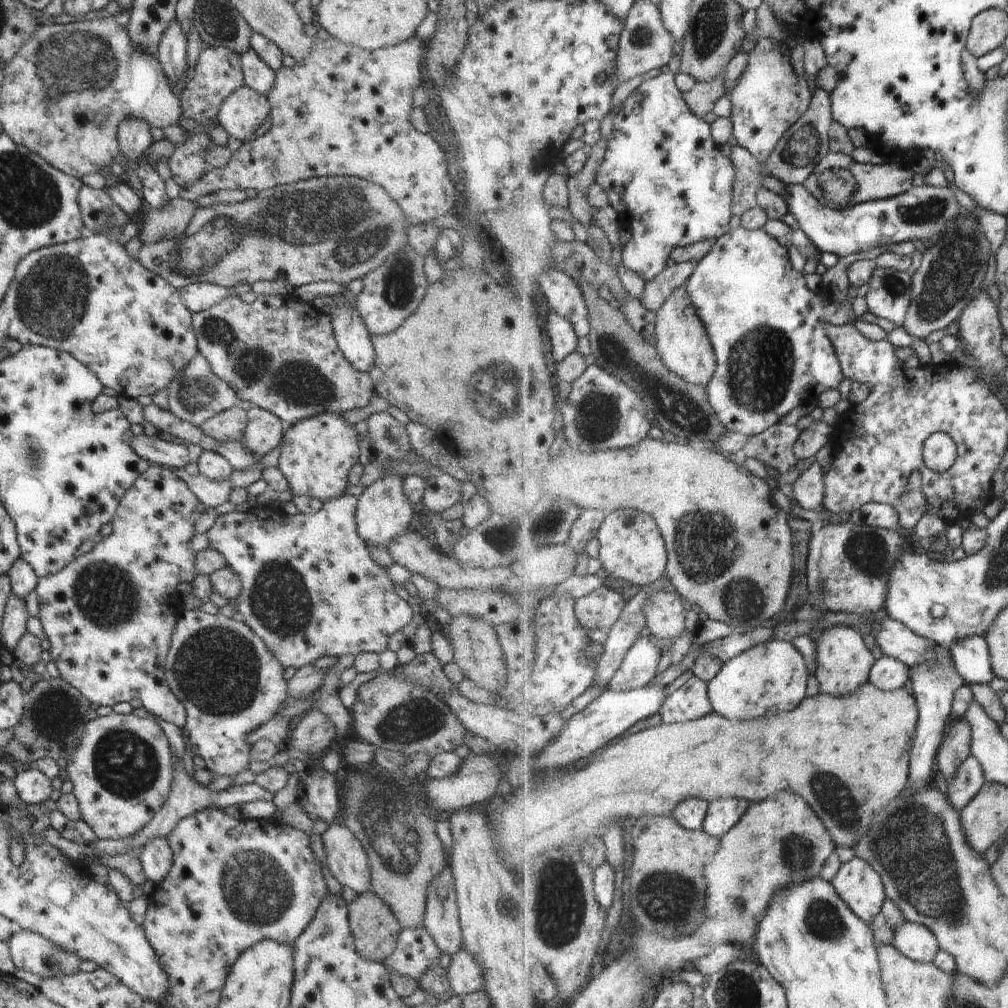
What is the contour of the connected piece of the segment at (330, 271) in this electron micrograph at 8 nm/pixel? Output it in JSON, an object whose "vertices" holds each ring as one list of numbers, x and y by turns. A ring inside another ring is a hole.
{"vertices":[[345,175,338,177,319,177,265,189,264,191,260,191,254,198,247,198,242,203,219,203,207,208,198,207,189,223,188,229,185,230,185,234,182,234,179,238,168,239,160,243,143,245,139,252,138,260,143,268,150,270,153,274,159,275,165,282,168,282,178,290,186,287,190,282,214,283,233,289,239,283,246,283,251,286,255,282,271,282,278,280,278,278,282,278,290,290,319,281,329,281,347,286,351,281,355,279,361,280,372,270,378,269,392,253,398,251,403,245,407,245,405,229,408,226,409,223,403,216,403,211,390,199,386,190,383,190,381,187,369,181,364,181,359,177,348,177]]}

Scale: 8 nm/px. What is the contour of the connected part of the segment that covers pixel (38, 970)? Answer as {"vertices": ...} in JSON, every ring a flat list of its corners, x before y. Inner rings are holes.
{"vertices":[[16,929,11,934,7,946,16,970,38,977,48,972,55,978,81,972,81,962,76,958,75,953,70,954,58,946,52,946,40,934]]}

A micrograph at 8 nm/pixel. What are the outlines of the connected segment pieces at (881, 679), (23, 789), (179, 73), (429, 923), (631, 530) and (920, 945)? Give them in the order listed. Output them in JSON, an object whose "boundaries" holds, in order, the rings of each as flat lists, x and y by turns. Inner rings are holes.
{"boundaries":[[[885,654,874,665,871,681,885,691,895,691,910,686,911,677,909,664]],[[33,768,17,774,13,784,18,799,26,805,43,805,53,791,51,781]],[[176,20,171,21,171,26,163,33,163,38,157,46,155,59,162,66,172,92,175,90,176,81,185,76,186,58,187,36,182,33]],[[449,866,427,887,423,927,441,954,453,957,463,948,455,881]],[[621,508,607,515,598,536,601,542,600,558,604,571,626,583,647,587,664,578,669,566,669,552,662,530,654,516,638,509]],[[910,921,896,930,893,945,907,957,925,963,932,963,942,950,938,937,931,928]]]}

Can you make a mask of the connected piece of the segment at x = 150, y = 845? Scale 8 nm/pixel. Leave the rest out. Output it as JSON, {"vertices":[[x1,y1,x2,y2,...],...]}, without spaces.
{"vertices":[[166,837,150,840,137,857,147,880,160,883,173,866,173,855]]}

